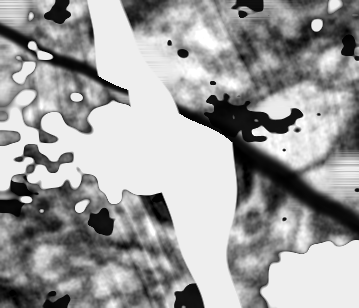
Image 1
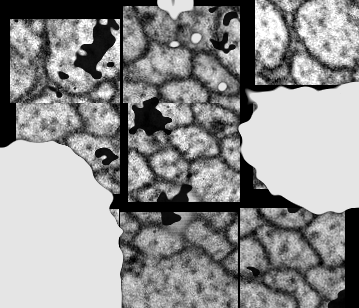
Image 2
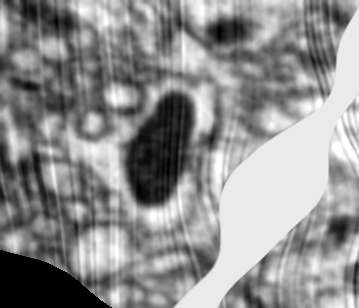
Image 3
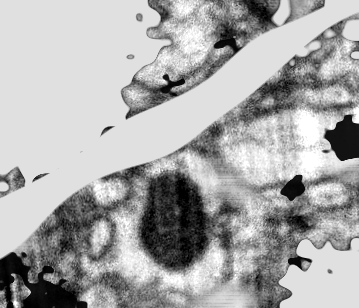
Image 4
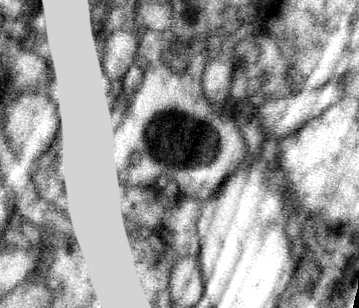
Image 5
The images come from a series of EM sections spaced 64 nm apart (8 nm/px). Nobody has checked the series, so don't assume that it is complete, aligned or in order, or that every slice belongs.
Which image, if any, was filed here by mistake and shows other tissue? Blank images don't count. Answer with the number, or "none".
2

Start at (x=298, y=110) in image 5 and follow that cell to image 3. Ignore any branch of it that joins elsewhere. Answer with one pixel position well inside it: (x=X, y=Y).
(x=235, y=156)

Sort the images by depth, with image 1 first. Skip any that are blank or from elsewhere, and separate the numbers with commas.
1, 5, 4, 3

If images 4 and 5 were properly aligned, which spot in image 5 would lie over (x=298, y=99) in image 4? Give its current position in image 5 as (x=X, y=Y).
(x=292, y=279)

